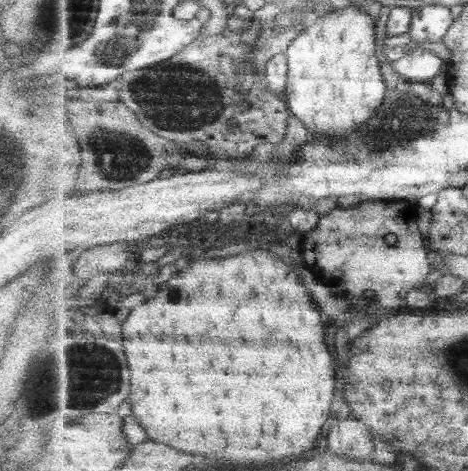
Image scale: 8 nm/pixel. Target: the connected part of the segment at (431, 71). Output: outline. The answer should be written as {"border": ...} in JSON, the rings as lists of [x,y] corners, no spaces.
{"border":[[[410,32],[402,36],[387,37],[384,46],[404,46],[410,47],[408,56],[404,56],[393,64],[398,74],[404,76],[408,81],[427,83],[440,75],[444,65],[448,61],[444,55],[434,55],[425,52],[418,42],[412,38]]]}

